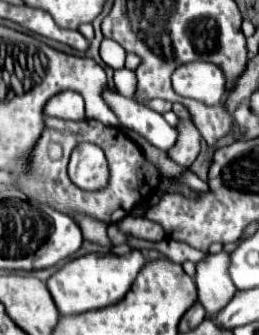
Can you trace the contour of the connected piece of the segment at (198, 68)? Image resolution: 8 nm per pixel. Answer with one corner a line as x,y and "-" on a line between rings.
188,63
174,71
172,87
178,95
198,99
206,105
216,105
224,97
226,77
224,73
210,63

